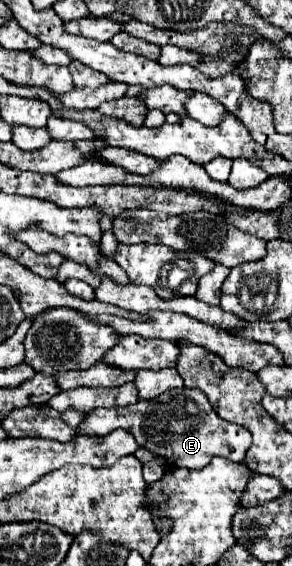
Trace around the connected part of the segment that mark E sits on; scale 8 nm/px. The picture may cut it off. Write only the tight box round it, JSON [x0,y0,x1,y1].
[80,387,252,469]

